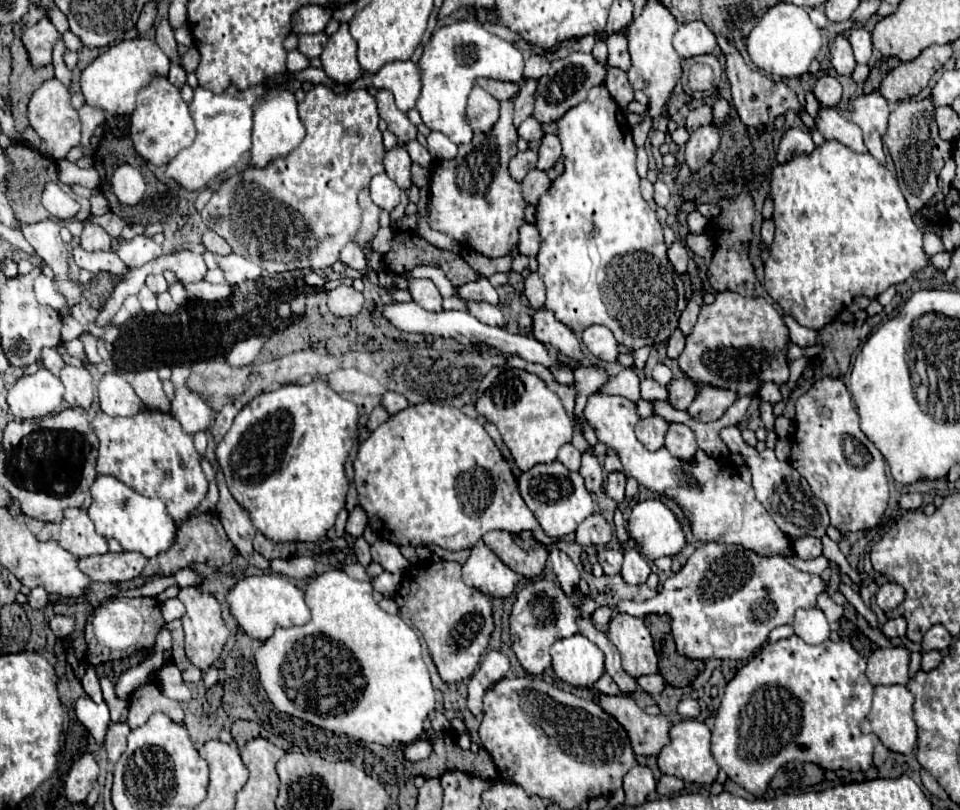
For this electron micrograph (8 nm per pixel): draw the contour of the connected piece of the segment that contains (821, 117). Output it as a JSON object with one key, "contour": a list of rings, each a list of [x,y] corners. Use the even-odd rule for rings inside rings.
{"contour":[[[821,107],[815,117],[815,125],[819,127],[819,133],[825,139],[837,139],[839,143],[847,145],[849,149],[853,149],[857,153],[867,151],[863,137],[861,137],[861,129],[855,123],[851,123],[849,119],[845,119],[843,115],[839,115],[835,109]]]}

